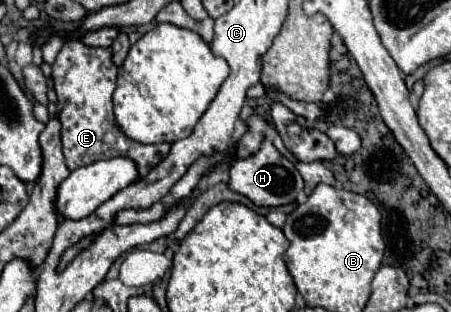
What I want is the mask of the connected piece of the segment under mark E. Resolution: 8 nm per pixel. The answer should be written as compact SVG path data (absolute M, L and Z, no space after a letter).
M68 40L52 64L52 80L58 96L58 120L62 122L62 150L70 170L92 164L96 160L128 156L138 164L140 176L146 176L170 150L168 142L140 144L124 136L112 114L112 92L116 88L118 70L112 64L110 48L90 48L80 40Z

